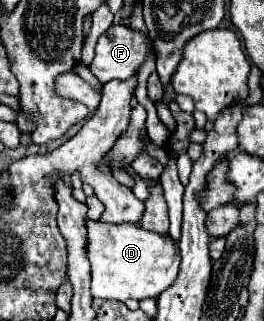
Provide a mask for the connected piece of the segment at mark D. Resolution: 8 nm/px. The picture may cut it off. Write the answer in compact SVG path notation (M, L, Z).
M87 221L87 259L91 263L91 295L93 299L113 299L113 301L127 301L127 299L147 299L157 297L175 281L179 273L179 247L171 243L171 237L163 237L159 233L145 231L135 225L111 225L103 221Z

